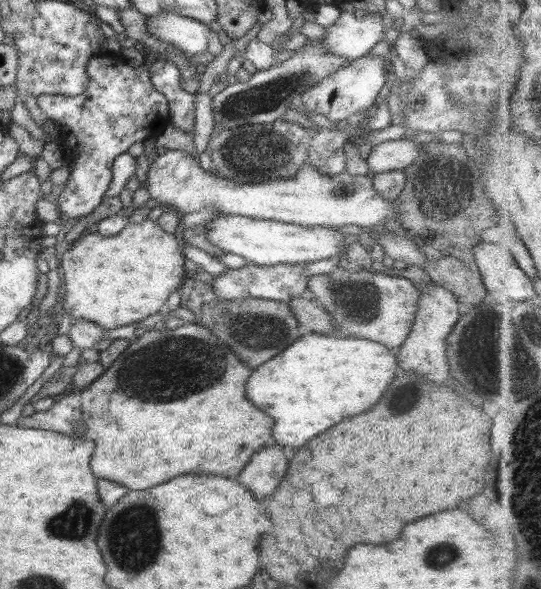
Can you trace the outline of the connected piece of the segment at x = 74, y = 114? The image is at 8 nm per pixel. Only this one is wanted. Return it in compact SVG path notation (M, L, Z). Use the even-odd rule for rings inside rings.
M145 48L143 64L129 67L119 57L99 58L91 56L86 69L88 76L87 88L77 96L63 96L56 94L42 94L36 98L36 104L46 115L47 119L59 122L60 138L64 144L61 148L68 156L67 164L73 166L66 181L67 186L61 191L57 202L58 211L69 218L79 218L89 215L90 212L103 201L103 195L112 179L112 160L136 142L142 142L160 134L160 131L169 123L168 100L154 89L150 81L149 63L163 60L163 55L153 53Z

